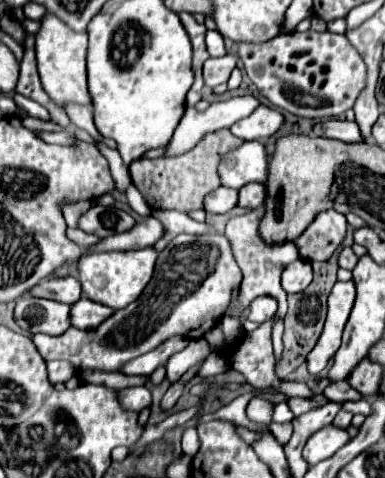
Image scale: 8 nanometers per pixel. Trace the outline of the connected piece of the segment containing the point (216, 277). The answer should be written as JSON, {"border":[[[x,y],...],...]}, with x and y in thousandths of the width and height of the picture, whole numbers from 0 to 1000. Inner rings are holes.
{"border":[[[468,490],[410,531],[395,586],[332,644],[301,649],[255,690],[203,690],[182,682],[156,703],[94,699],[88,720],[119,757],[177,753],[197,774],[255,770],[306,778],[322,757],[400,732],[442,703],[478,703],[488,711],[525,707],[571,674],[603,623],[603,603],[623,590],[623,561],[587,494]]]}

